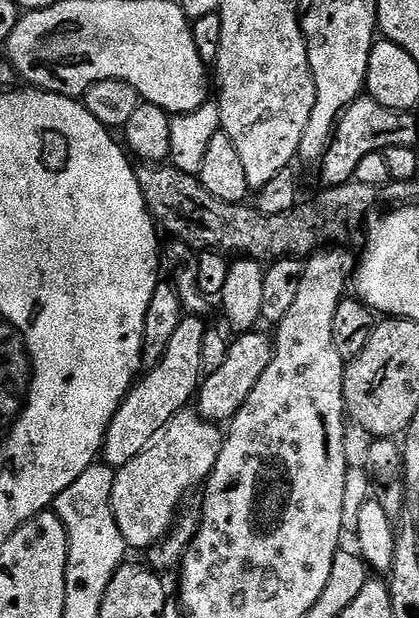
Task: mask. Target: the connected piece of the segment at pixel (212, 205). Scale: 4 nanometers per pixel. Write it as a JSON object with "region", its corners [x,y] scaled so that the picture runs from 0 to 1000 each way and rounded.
{"region":[[[337,264],[325,269],[332,303],[341,309],[341,322],[351,328],[356,343],[365,346],[377,366],[406,379],[406,385],[453,396],[480,409],[535,409],[566,419],[592,419],[625,426],[685,422],[692,419],[735,419],[776,400],[814,400],[833,383],[833,356],[862,364],[878,354],[881,345],[900,338],[912,314],[895,303],[876,303],[876,296],[833,293],[826,299],[800,299],[768,304],[766,319],[749,325],[711,330],[690,345],[659,341],[625,341],[601,330],[532,328],[532,322],[513,322],[494,303],[480,299],[463,282],[439,280],[420,273],[411,264]]]}

